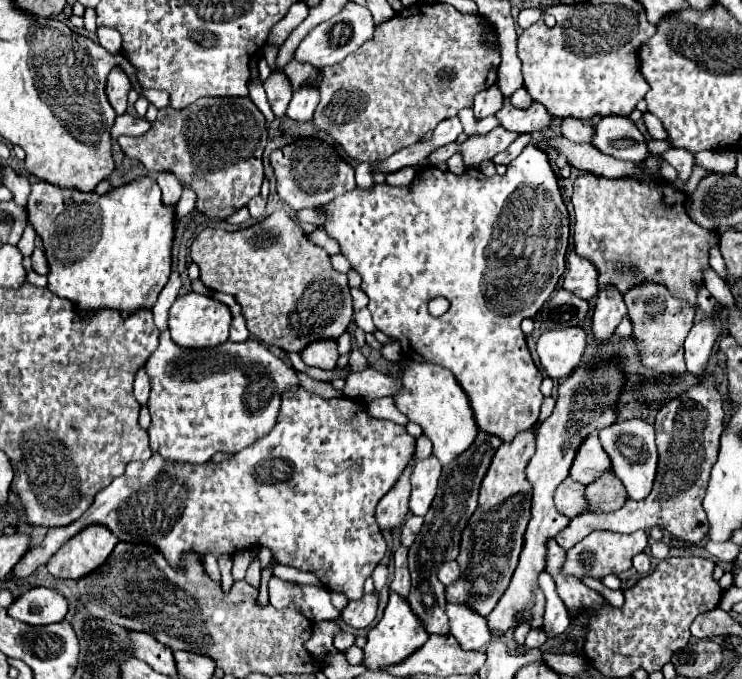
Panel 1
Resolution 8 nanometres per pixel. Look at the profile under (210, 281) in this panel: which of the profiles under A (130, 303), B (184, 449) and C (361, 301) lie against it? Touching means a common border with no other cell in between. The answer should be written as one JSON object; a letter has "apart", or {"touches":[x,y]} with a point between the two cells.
{"A":"apart","B":{"touches":[259,340]},"C":{"touches":[351,300]}}

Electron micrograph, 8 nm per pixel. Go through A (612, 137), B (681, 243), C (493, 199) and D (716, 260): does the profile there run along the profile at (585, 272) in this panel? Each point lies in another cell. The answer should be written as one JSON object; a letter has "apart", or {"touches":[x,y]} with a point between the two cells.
{"A":"apart","B":{"touches":[591,263]},"C":{"touches":[565,265]},"D":"apart"}

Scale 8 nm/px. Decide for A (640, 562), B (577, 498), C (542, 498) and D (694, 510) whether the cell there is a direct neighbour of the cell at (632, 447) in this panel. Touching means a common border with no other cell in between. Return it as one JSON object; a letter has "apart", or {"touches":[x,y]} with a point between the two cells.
{"A":"apart","B":"apart","C":{"touches":[607,426]},"D":{"touches":[656,468]}}

